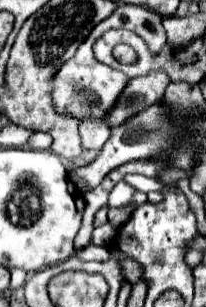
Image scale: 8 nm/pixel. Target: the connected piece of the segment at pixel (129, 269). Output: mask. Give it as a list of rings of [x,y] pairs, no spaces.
[[[122,253],[122,267],[124,267],[124,275],[126,275],[126,279],[128,279],[132,285],[140,281],[140,277],[142,277],[140,263],[136,263],[134,259],[128,259],[128,257],[124,257],[124,253]]]

